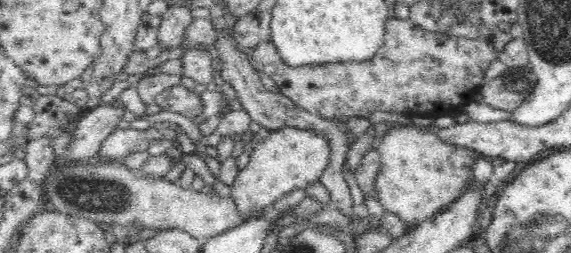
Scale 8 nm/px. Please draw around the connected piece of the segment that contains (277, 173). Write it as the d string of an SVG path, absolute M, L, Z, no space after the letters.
M282 127L269 131L260 143L255 145L249 155L249 162L238 170L237 177L230 185L230 197L234 211L241 217L253 216L279 201L295 189L304 189L320 177L329 163L329 144L315 132Z

